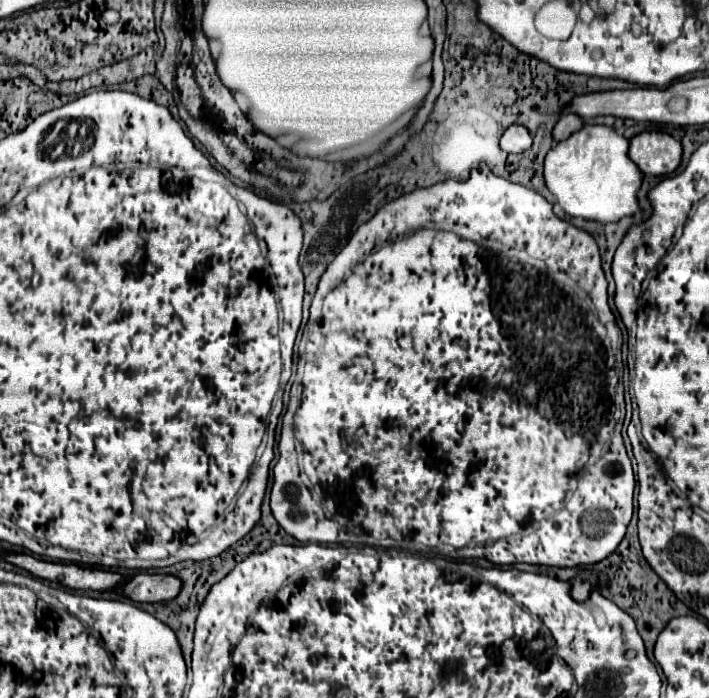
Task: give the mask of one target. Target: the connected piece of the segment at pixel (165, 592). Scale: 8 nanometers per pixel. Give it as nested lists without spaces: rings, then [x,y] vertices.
[[[138,574],[120,590],[134,602],[164,602],[180,594],[182,580],[172,574]]]

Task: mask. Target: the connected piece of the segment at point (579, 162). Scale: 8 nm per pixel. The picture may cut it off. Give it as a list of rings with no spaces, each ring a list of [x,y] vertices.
[[[586,124],[568,140],[556,142],[544,158],[544,182],[560,208],[582,220],[600,224],[620,222],[640,212],[638,190],[644,174],[628,158],[630,140],[604,124]]]

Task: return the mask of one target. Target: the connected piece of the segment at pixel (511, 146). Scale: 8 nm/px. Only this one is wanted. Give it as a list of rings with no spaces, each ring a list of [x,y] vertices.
[[[512,124],[506,128],[506,132],[500,138],[500,148],[506,152],[514,152],[520,154],[524,150],[528,150],[532,146],[532,136],[528,132],[528,128],[520,126],[520,124]]]

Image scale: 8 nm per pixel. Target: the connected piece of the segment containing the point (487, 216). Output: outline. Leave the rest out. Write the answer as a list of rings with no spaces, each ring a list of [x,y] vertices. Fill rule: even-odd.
[[[486,164],[472,168],[466,182],[446,180],[430,188],[404,194],[382,206],[372,220],[354,232],[348,246],[328,266],[310,306],[309,326],[302,338],[302,341],[310,340],[306,346],[302,404],[290,406],[284,414],[280,458],[272,470],[274,484],[270,508],[278,524],[300,542],[402,548],[410,552],[434,552],[454,560],[486,558],[496,566],[526,563],[564,568],[604,560],[616,550],[626,534],[626,526],[632,518],[636,486],[621,435],[622,422],[616,422],[614,416],[622,392],[616,370],[618,360],[612,354],[606,328],[602,324],[615,321],[608,298],[608,282],[604,278],[596,240],[588,232],[560,220],[544,196],[492,174]],[[546,264],[560,268],[560,272],[568,272],[564,274],[562,288],[562,328],[560,272],[552,272]]]

